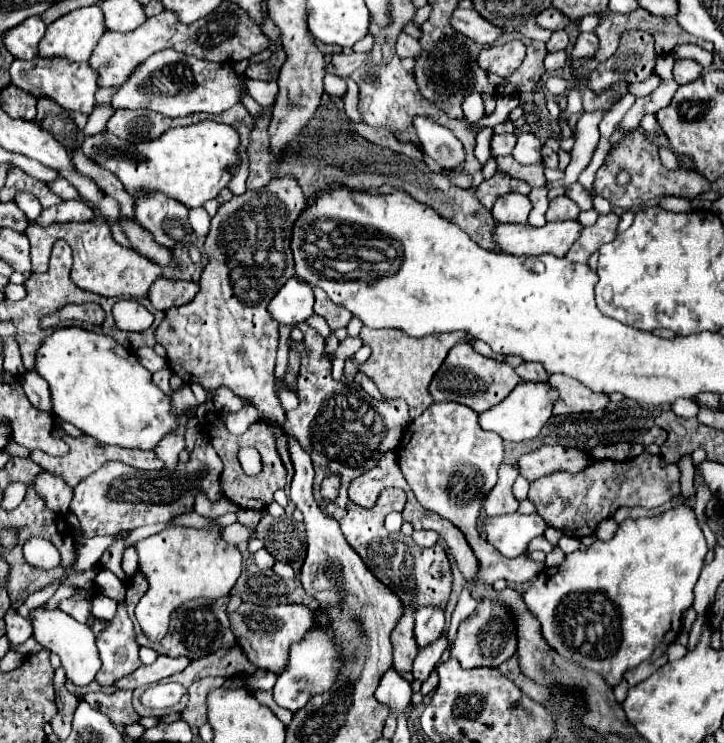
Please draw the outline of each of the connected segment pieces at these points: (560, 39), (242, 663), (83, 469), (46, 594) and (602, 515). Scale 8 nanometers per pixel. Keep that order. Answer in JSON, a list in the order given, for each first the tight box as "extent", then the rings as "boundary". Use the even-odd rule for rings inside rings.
[{"extent":[547,30,569,52],"boundary":[[[559,30],[559,32],[553,32],[553,36],[549,38],[547,42],[547,50],[549,52],[557,52],[557,50],[565,50],[569,44],[569,36],[565,30]]]},{"extent":[167,646,257,688],"boundary":[[[229,646],[221,648],[213,654],[207,654],[203,658],[191,660],[189,668],[185,668],[179,674],[173,674],[167,678],[167,682],[179,682],[185,688],[189,688],[195,680],[203,676],[223,676],[223,678],[233,678],[239,674],[251,674],[257,668],[247,660],[247,656],[241,652],[239,646]]]},{"extent":[31,428,139,488],"boundary":[[[53,428],[53,432],[51,432],[55,438],[61,438],[61,440],[65,440],[67,444],[69,444],[69,454],[65,454],[65,456],[61,456],[61,458],[55,458],[55,456],[49,456],[49,454],[45,454],[45,452],[41,452],[41,450],[33,450],[31,452],[31,458],[35,460],[35,462],[39,462],[41,464],[41,468],[49,468],[49,472],[61,472],[61,476],[65,478],[65,482],[71,486],[71,488],[75,488],[81,480],[85,480],[87,476],[91,476],[91,474],[95,474],[105,462],[109,462],[109,460],[119,460],[119,462],[125,462],[125,464],[129,464],[129,466],[135,466],[135,468],[139,468],[139,450],[127,450],[127,448],[117,448],[117,446],[103,446],[103,444],[97,444],[95,446],[95,440],[93,438],[89,438],[89,436],[81,436],[81,438],[73,438],[73,436],[69,436],[67,432],[63,432],[61,428]]]},{"extent":[17,584,59,616],"boundary":[[[51,584],[51,586],[47,586],[45,590],[31,594],[31,596],[17,608],[17,612],[19,612],[21,616],[29,616],[29,610],[33,610],[33,608],[41,606],[43,602],[47,602],[47,600],[53,596],[53,592],[55,592],[57,588],[59,588],[59,584]]]},{"extent":[529,452,679,536],"boundary":[[[643,452],[631,460],[595,460],[583,472],[555,472],[533,480],[529,486],[529,500],[535,504],[537,514],[551,526],[567,536],[591,536],[597,524],[611,518],[621,506],[657,508],[679,494],[679,468],[665,462],[661,456]]]}]

